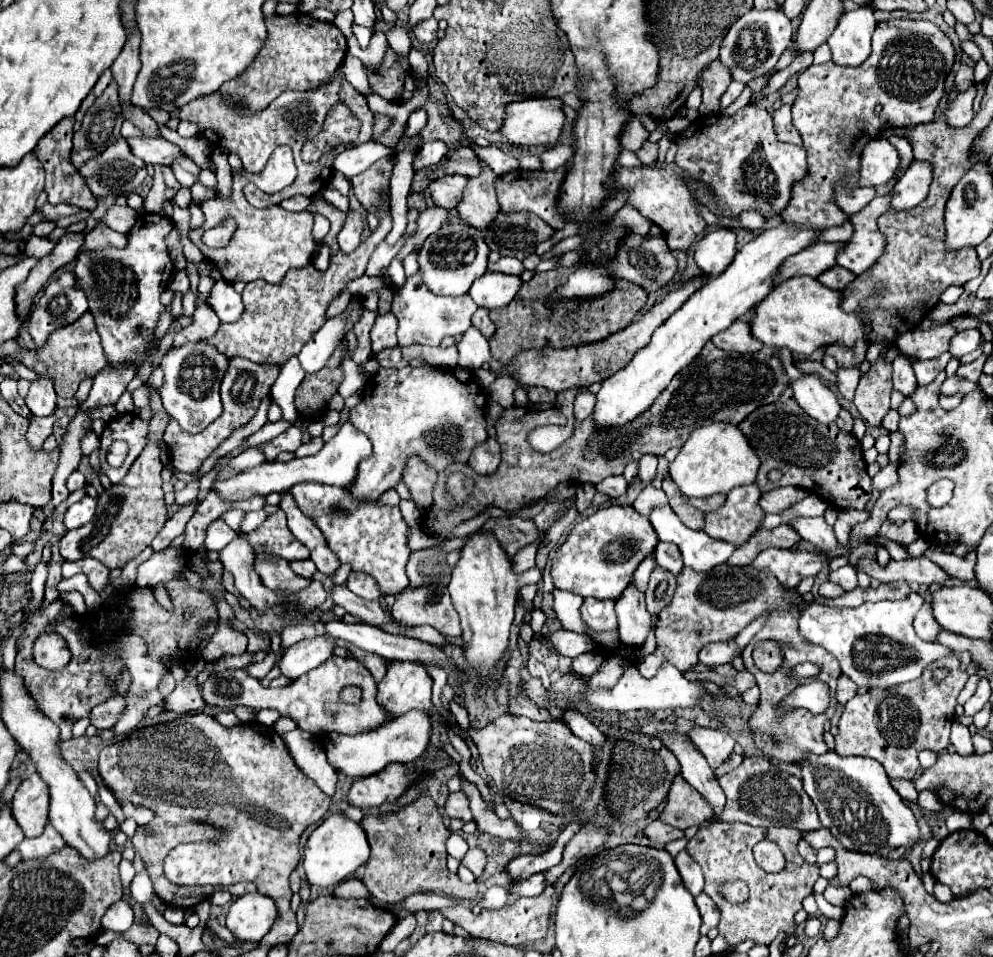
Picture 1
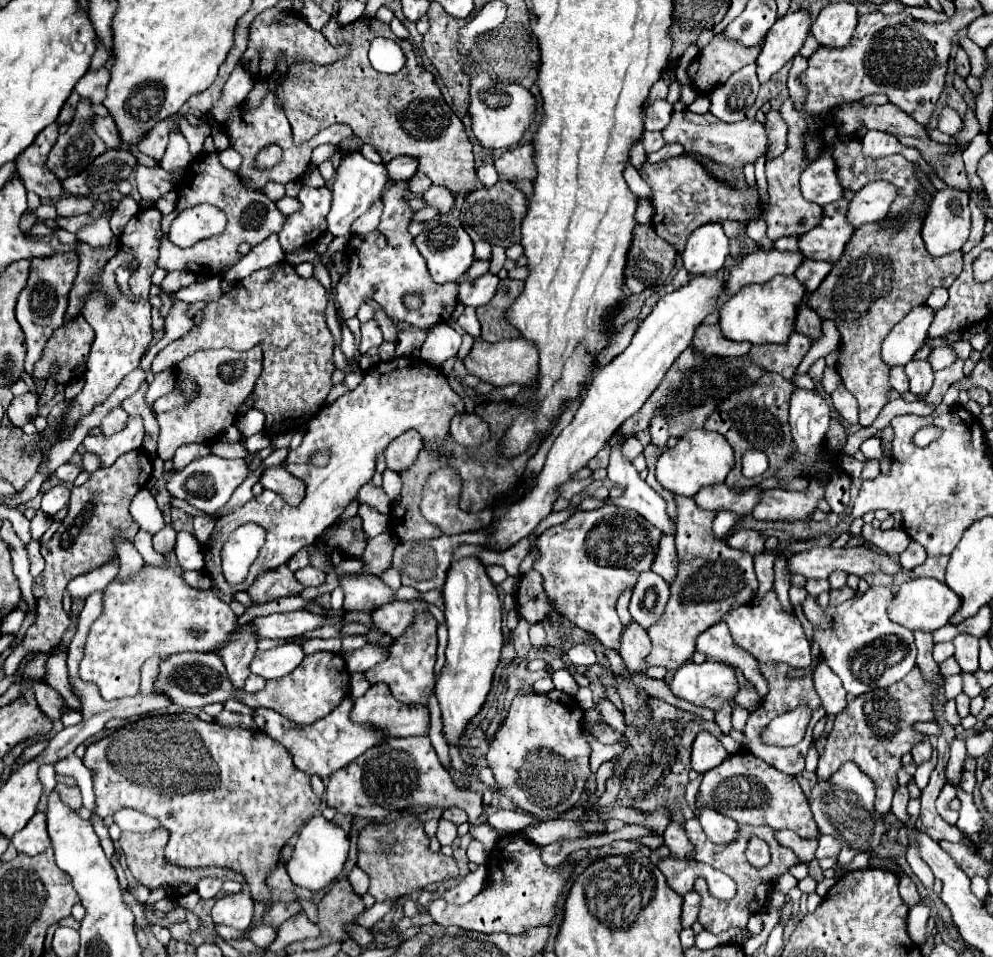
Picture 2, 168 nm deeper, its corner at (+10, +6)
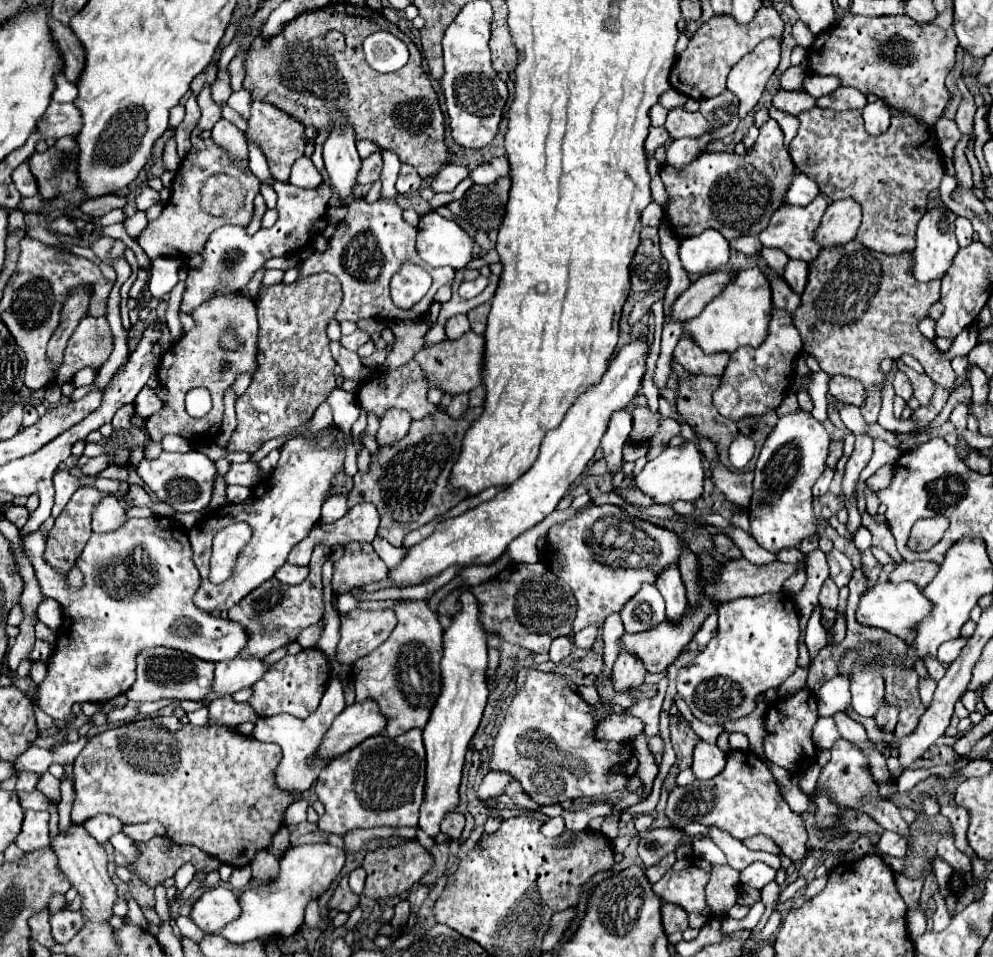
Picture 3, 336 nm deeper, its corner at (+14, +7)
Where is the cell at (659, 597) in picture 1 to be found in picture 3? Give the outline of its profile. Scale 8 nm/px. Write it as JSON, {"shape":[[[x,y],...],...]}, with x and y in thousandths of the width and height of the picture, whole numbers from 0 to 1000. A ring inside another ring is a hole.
{"shape":[[[649,609],[642,622],[638,622],[638,626],[634,626],[626,634],[624,643],[628,649],[630,661],[653,659],[671,647],[669,626],[657,609]]]}

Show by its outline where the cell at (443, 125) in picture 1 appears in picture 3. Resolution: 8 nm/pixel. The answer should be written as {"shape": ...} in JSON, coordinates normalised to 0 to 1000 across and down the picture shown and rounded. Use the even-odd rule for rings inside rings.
{"shape":[[[334,3],[328,9],[322,11],[310,11],[298,20],[294,20],[286,32],[272,41],[266,43],[264,39],[258,39],[250,60],[248,60],[248,83],[246,83],[246,91],[252,93],[256,97],[256,103],[268,106],[278,110],[280,114],[288,116],[292,122],[300,124],[304,131],[314,131],[318,133],[318,137],[332,137],[334,131],[334,116],[344,116],[346,124],[350,131],[354,131],[359,147],[363,145],[373,145],[375,149],[379,149],[383,154],[383,158],[397,158],[405,170],[415,172],[425,187],[435,185],[437,179],[443,179],[445,172],[455,168],[455,158],[449,152],[449,131],[447,131],[447,120],[441,108],[441,99],[431,83],[431,76],[425,72],[425,57],[421,53],[421,49],[393,22],[389,22],[383,11],[377,11],[373,7],[359,7],[352,3]],[[332,30],[344,32],[348,37],[348,53],[346,55],[338,55],[334,51],[330,51],[324,43],[324,37]],[[377,32],[393,32],[395,37],[399,37],[405,43],[411,43],[411,51],[413,51],[413,62],[411,66],[403,72],[397,74],[393,78],[383,78],[381,74],[377,74],[369,64],[367,64],[367,53],[365,53],[365,45],[367,41],[377,34]]]}

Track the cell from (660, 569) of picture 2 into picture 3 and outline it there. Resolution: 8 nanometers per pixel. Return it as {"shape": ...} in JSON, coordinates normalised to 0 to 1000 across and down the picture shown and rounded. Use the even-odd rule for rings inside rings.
{"shape":[[[675,588],[661,605],[661,613],[671,628],[671,645],[683,649],[691,641],[691,615],[683,597],[683,588]]]}

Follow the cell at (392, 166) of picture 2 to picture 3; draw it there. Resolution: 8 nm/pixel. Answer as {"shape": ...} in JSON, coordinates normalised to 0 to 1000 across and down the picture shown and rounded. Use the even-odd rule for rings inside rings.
{"shape":[[[375,160],[371,166],[365,168],[361,191],[365,191],[365,193],[379,191],[381,185],[383,185],[383,181],[385,181],[385,162],[383,160]]]}

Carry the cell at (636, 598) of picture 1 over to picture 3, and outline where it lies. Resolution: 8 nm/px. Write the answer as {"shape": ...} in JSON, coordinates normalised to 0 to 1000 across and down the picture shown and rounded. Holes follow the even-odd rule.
{"shape":[[[624,680],[618,699],[616,699],[616,710],[618,710],[618,718],[620,722],[632,722],[632,720],[640,720],[649,714],[651,707],[651,697],[647,693],[647,689],[642,689],[640,684],[634,684],[632,680]]]}

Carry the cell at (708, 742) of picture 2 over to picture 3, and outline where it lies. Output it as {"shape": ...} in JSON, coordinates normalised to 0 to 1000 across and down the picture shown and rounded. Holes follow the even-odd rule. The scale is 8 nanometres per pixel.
{"shape":[[[703,774],[699,781],[699,795],[697,806],[703,814],[717,814],[721,812],[731,799],[731,787],[721,778],[711,774]]]}

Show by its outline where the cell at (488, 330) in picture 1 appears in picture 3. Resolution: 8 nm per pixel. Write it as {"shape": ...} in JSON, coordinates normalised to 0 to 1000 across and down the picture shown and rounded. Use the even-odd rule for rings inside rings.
{"shape":[[[457,329],[457,331],[453,331],[451,333],[451,338],[449,338],[449,350],[451,350],[451,354],[461,354],[461,352],[465,352],[469,346],[473,344],[473,335],[469,333],[469,329]]]}

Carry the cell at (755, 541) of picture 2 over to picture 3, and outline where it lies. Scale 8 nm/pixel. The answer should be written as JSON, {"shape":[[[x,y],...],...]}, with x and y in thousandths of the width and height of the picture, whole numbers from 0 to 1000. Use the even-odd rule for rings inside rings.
{"shape":[[[721,557],[719,567],[721,567],[721,576],[729,578],[731,582],[735,582],[735,584],[745,584],[747,582],[747,576],[743,576],[743,572],[739,572],[739,565],[733,559]]]}

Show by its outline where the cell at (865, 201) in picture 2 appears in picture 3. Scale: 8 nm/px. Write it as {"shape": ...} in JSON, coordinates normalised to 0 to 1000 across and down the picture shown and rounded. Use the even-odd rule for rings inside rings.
{"shape":[[[858,208],[840,210],[828,227],[828,233],[822,241],[822,252],[828,258],[850,256],[864,243],[866,231],[868,231],[868,214],[864,214],[864,210]]]}

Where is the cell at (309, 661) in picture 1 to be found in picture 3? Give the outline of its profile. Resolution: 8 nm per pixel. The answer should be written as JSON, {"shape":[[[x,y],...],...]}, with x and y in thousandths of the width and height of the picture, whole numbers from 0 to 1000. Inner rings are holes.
{"shape":[[[236,687],[226,693],[220,693],[216,701],[216,722],[205,730],[205,735],[211,735],[222,726],[234,726],[244,718],[256,716],[260,710],[268,705],[270,699],[272,695],[268,695],[264,689]]]}

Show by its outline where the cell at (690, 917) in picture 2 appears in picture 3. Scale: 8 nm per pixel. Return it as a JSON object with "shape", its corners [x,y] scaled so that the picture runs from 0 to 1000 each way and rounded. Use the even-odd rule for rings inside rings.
{"shape":[[[669,944],[667,946],[667,967],[673,977],[679,973],[689,973],[693,969],[691,952],[687,952],[687,948],[683,948],[681,944]]]}

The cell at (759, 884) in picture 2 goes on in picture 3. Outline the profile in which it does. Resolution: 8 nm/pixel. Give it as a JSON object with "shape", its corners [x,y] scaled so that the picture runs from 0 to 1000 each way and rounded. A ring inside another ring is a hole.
{"shape":[[[717,904],[717,918],[711,927],[711,944],[719,958],[731,958],[745,935],[745,910],[733,904]]]}

